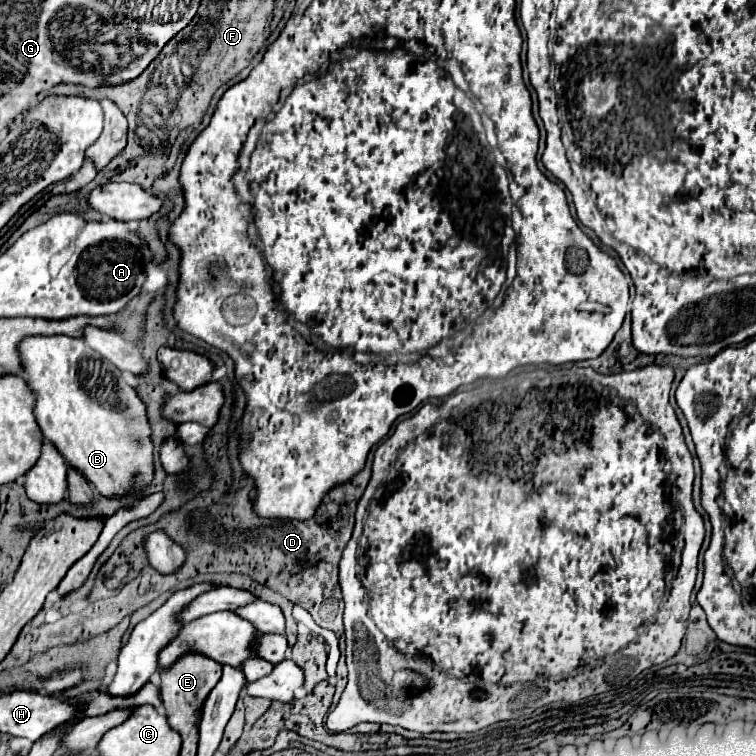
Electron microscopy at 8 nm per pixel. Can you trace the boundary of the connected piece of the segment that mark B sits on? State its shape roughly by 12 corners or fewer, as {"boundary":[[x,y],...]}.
{"boundary":[[84,340],[20,344],[44,438],[106,498],[154,478],[146,406]]}

